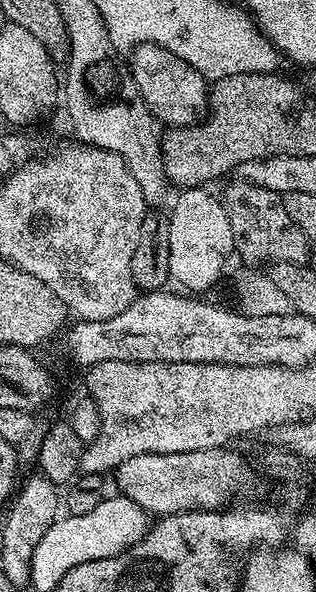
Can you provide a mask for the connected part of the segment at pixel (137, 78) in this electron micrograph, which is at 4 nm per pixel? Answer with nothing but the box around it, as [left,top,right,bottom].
[129,45,208,127]

